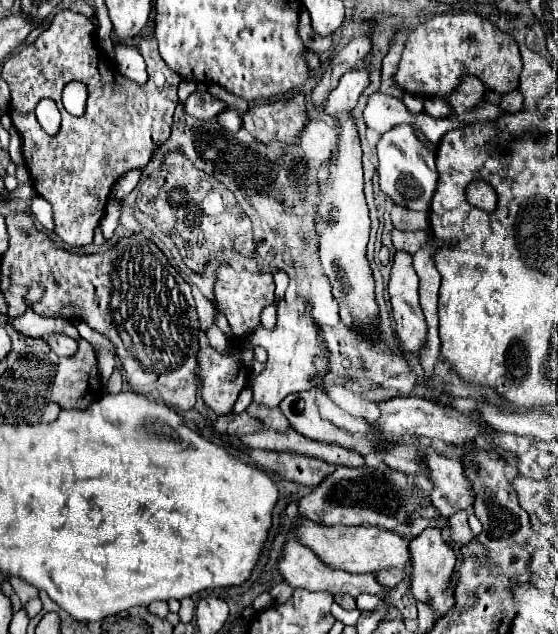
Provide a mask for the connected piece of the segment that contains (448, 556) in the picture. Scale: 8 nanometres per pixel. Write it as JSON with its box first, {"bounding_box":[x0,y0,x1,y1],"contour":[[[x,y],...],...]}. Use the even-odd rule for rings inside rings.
{"bounding_box":[411,528,455,616],"contour":[[[425,528],[411,540],[411,590],[419,602],[429,602],[433,606],[435,616],[443,616],[453,606],[453,596],[445,592],[445,588],[453,576],[455,562],[455,552],[443,540],[439,528]]]}

